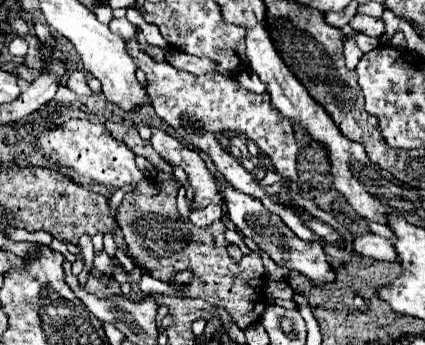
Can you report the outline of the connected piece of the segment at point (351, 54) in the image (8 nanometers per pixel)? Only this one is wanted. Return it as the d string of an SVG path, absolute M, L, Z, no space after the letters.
M348 35L346 37L346 49L344 49L344 57L345 57L345 63L348 69L355 70L356 66L358 65L358 61L362 59L362 51L358 49L358 45L354 43L354 39Z

